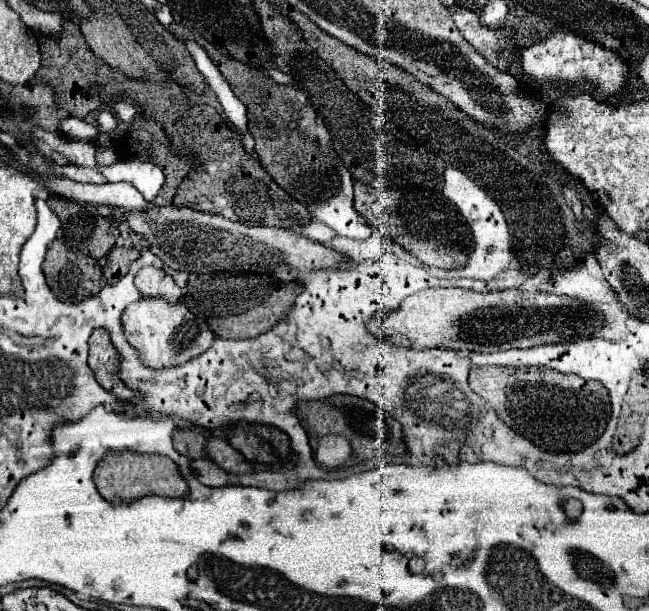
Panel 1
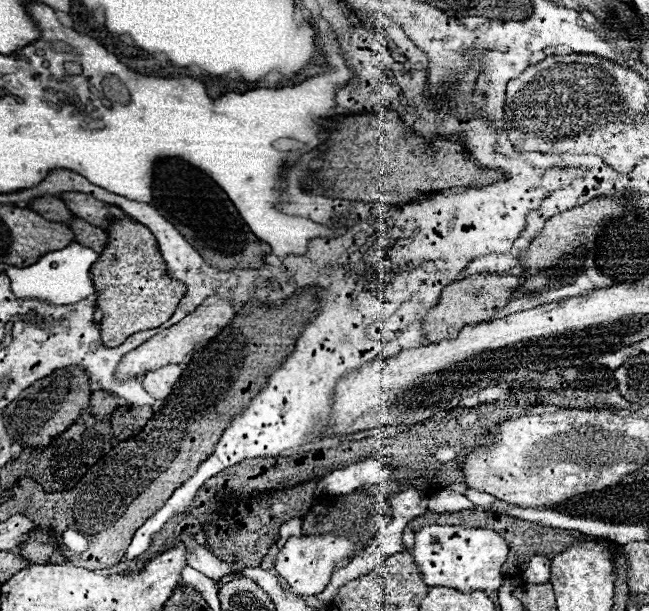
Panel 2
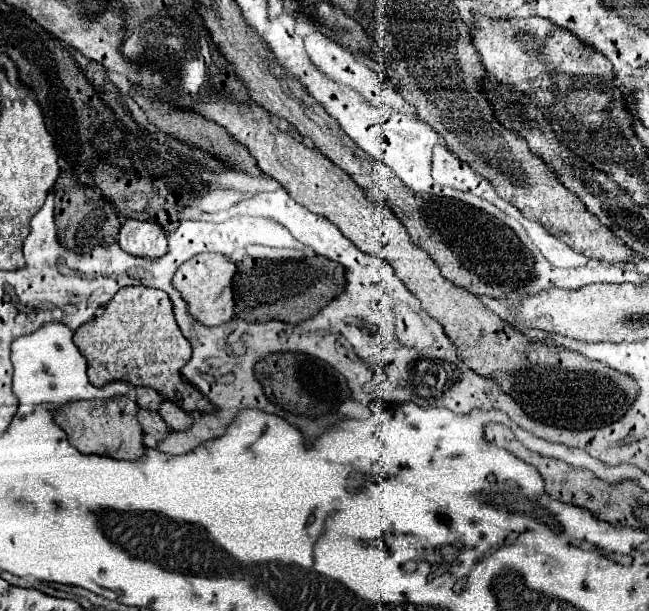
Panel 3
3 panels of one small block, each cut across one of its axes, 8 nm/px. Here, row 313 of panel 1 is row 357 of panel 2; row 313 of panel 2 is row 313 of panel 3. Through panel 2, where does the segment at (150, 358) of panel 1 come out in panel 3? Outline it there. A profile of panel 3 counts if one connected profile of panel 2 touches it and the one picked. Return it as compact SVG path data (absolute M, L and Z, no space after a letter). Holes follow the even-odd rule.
M204 252L188 262L184 262L178 272L174 274L172 284L182 292L182 296L188 300L190 314L196 316L198 322L206 326L218 326L222 322L228 322L234 318L234 290L232 290L232 280L236 274L236 264L226 258L224 254L214 254L214 252Z

